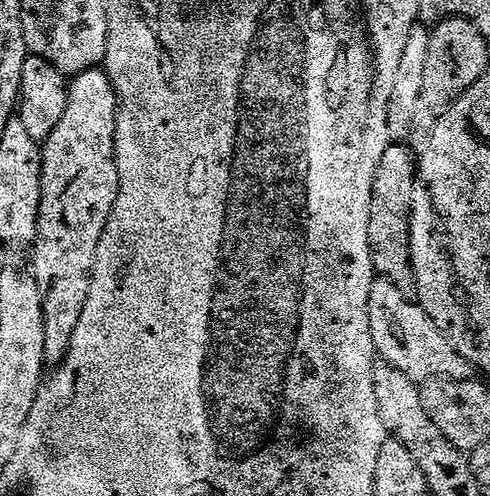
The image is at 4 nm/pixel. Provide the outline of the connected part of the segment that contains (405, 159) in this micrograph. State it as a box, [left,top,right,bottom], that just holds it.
[369,143,418,298]

